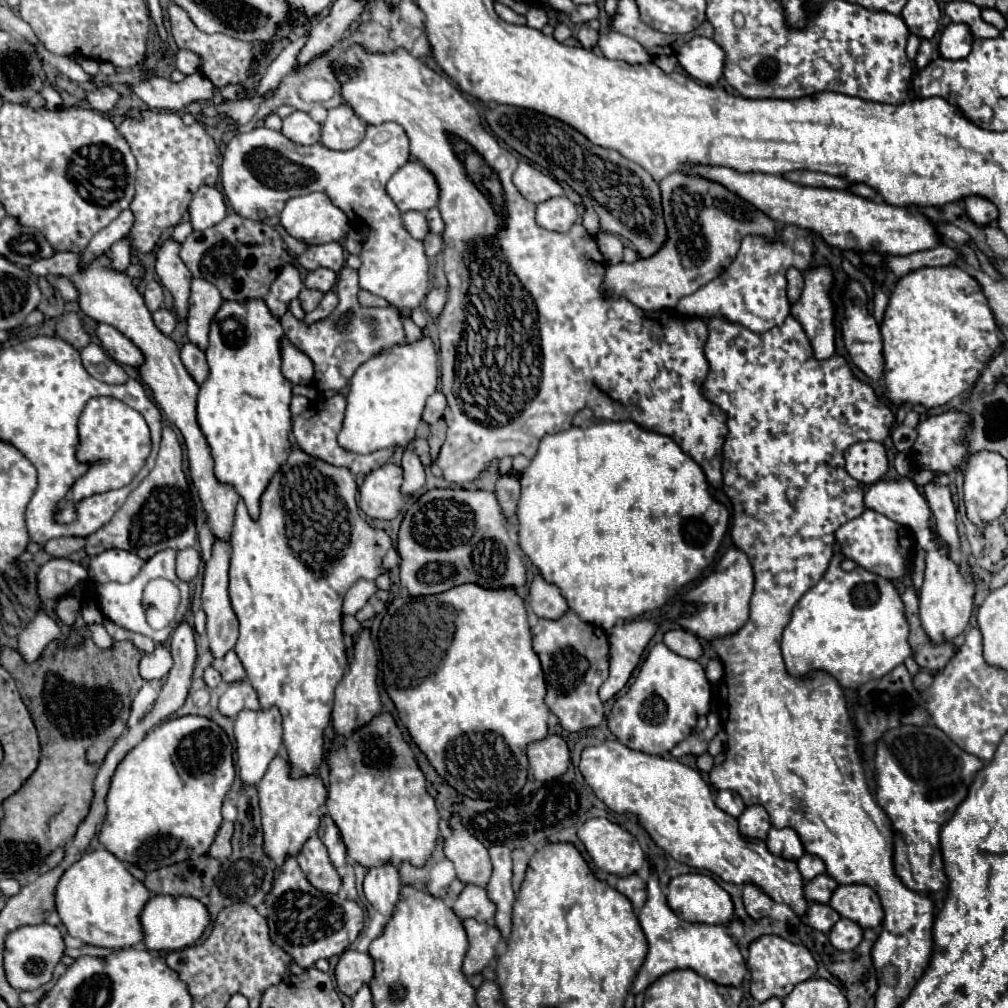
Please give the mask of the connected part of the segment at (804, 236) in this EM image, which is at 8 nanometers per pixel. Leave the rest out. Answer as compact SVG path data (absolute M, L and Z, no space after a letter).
M779 226L773 240L765 236L745 236L741 248L731 262L731 266L709 284L701 286L695 294L683 298L677 306L681 314L699 316L699 318L721 318L737 322L751 332L763 334L775 326L781 326L789 316L789 298L787 298L787 270L797 268L807 272L813 264L813 236L809 230L799 226Z

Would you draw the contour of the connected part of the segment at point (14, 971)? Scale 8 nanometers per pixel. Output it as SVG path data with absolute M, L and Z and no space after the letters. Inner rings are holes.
M39 924L39 926L21 926L7 934L5 938L5 950L3 950L3 966L7 982L15 990L35 990L43 984L47 984L53 976L55 966L63 958L65 944L61 932L51 924Z

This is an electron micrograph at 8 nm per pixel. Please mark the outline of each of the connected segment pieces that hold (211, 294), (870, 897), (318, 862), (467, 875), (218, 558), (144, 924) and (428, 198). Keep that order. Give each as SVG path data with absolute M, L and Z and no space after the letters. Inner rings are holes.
M201 278L191 282L191 306L187 316L187 338L197 348L207 348L207 334L213 316L219 312L223 298L211 282L203 282Z
M863 884L837 886L831 896L829 906L841 916L847 918L861 928L877 928L883 922L883 908L875 890Z
M313 834L305 844L303 850L297 856L299 868L307 876L307 880L321 892L327 894L337 894L341 888L341 878L335 870L335 866L329 860L327 848L321 842L317 834Z
M459 822L449 824L453 834L445 840L445 856L453 862L457 878L463 884L475 884L485 888L491 878L491 860L487 848L477 838L467 834L467 830L459 826Z
M215 542L213 556L207 562L203 576L203 610L207 614L207 638L211 654L215 658L223 658L229 650L233 650L239 636L239 622L235 618L235 612L231 610L227 582L229 582L229 546L219 546L219 542Z
M151 896L145 904L141 916L141 928L143 928L143 944L147 950L157 952L171 952L171 950L183 950L197 942L203 934L203 930L209 924L207 908L195 900L195 898L175 898L175 896Z
M411 160L403 168L399 168L387 182L385 192L391 196L401 212L425 212L439 200L435 178L431 178L431 174L427 174L427 170L423 170L417 160Z

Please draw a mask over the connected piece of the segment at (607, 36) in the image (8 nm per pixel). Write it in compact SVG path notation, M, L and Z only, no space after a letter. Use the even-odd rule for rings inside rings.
M609 30L599 36L599 48L603 56L611 60L623 60L627 64L647 64L651 62L651 56L647 50L635 42L633 38L627 38L615 30Z

